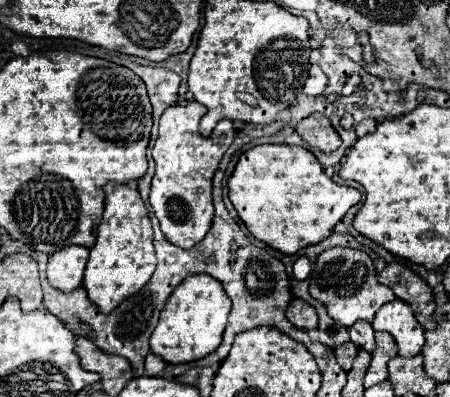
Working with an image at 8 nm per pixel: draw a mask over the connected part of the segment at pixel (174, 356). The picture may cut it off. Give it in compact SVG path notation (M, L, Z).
M206 274L188 276L168 298L160 322L150 336L150 350L170 364L184 364L214 352L222 342L226 318L230 312L230 298L220 282Z

